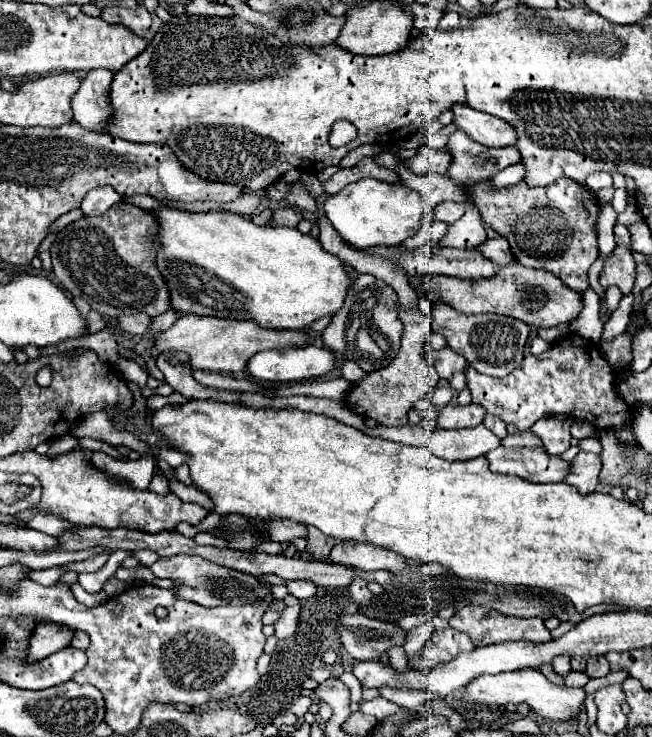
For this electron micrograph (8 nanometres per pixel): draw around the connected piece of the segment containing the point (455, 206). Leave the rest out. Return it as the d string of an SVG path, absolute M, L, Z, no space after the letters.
M442 202L442 204L438 204L438 206L432 208L432 214L440 222L454 224L458 218L462 218L464 204L458 204L458 202Z

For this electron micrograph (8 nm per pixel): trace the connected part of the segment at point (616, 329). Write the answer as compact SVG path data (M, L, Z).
M630 292L628 296L624 296L624 300L620 302L620 308L612 314L610 322L604 324L604 334L602 338L614 338L618 334L622 334L630 322L630 312L632 312L632 302L634 302L634 294Z

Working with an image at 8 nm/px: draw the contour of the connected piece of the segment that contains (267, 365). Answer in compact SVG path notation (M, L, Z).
M304 346L264 350L252 356L246 372L262 382L302 382L320 378L332 372L336 366L336 354L328 348Z

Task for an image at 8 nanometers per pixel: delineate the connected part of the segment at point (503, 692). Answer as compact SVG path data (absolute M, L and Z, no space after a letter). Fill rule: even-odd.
M520 668L514 672L500 672L500 674L484 674L472 680L468 688L464 688L462 700L468 704L478 704L478 706L490 706L492 710L506 706L506 704L528 704L532 712L546 720L572 720L582 712L584 700L586 700L586 690L584 688L568 688L568 686L556 686L552 684L546 676L542 676L536 668Z

